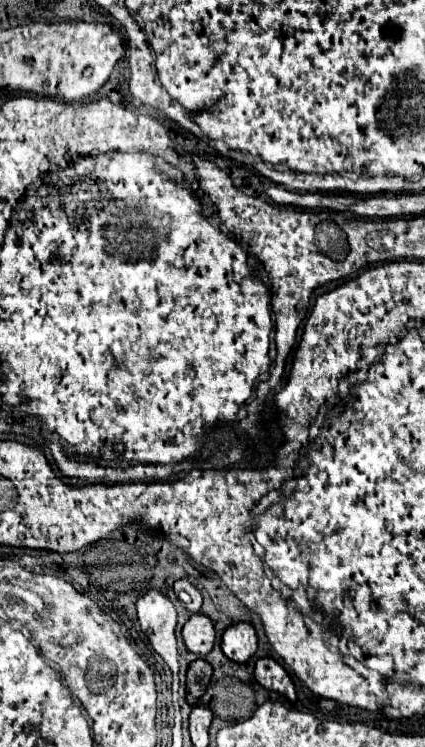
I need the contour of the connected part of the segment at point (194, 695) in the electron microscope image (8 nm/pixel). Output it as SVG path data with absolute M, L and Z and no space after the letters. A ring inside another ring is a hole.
M205 660L191 662L191 666L187 670L187 702L191 706L195 706L197 700L203 696L203 692L207 690L211 674L213 674L213 668L209 662L205 662Z

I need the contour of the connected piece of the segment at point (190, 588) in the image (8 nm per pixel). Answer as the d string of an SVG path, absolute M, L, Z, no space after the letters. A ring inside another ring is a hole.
M185 578L177 580L177 582L173 584L173 590L175 590L177 598L183 602L183 606L185 606L187 610L199 612L201 604L203 604L203 598L201 598L201 592L199 592L189 580L185 580Z

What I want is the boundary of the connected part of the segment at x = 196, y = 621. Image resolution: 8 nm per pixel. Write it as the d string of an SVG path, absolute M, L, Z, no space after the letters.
M193 614L183 626L183 642L189 652L197 656L205 656L211 652L215 642L215 628L213 622L205 614Z

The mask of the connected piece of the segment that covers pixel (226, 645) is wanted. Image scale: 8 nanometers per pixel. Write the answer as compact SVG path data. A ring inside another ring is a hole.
M239 622L239 624L233 624L225 630L223 634L223 640L221 640L221 648L223 648L223 654L233 660L233 662L247 662L255 650L257 650L257 634L255 634L255 628L247 622Z

